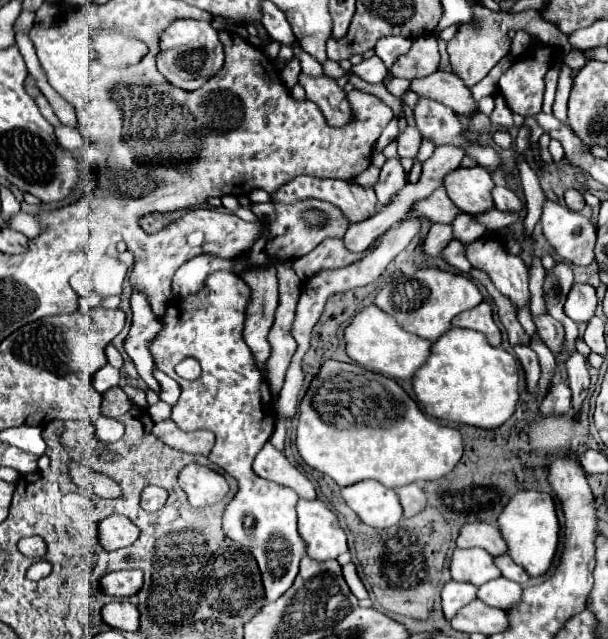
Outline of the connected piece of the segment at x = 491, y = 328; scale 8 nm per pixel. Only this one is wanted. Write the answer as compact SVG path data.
M479 303L477 307L459 313L453 319L453 327L465 327L465 329L475 329L477 327L475 331L481 331L489 339L491 345L495 345L495 347L501 345L501 331L493 321L491 307L487 303Z

